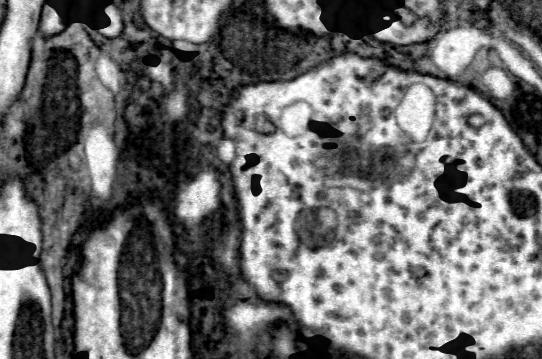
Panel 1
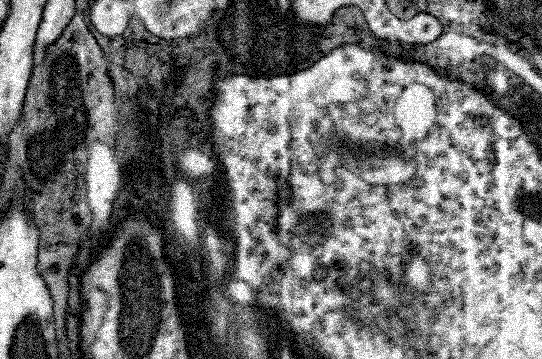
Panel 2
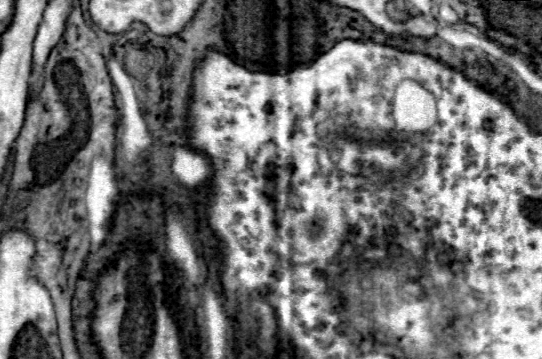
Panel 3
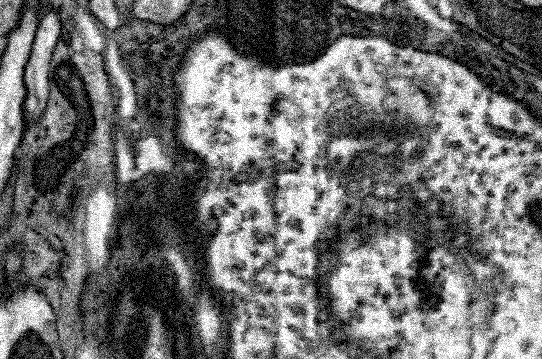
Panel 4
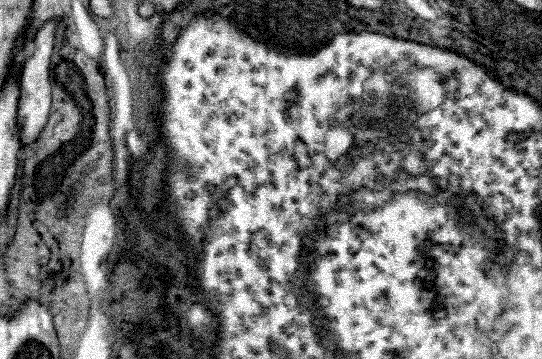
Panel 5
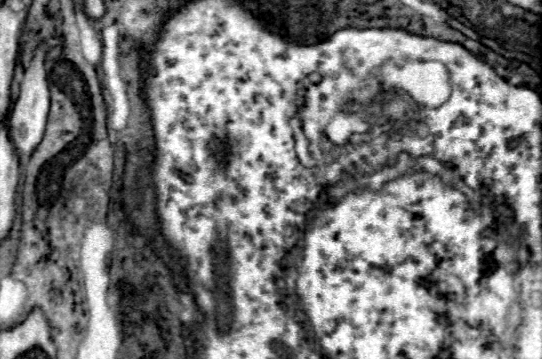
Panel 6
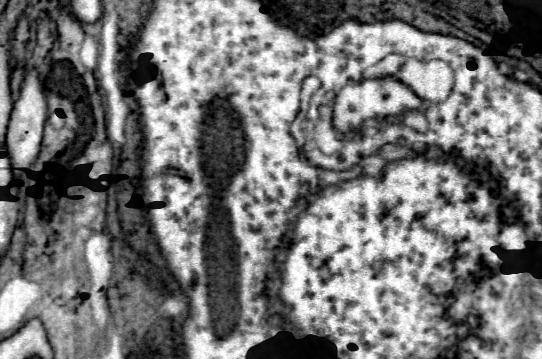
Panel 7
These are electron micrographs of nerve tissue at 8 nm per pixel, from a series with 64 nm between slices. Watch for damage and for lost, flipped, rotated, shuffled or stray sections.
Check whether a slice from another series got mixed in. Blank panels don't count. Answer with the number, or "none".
none

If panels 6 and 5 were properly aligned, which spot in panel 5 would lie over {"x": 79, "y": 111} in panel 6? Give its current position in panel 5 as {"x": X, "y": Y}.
{"x": 79, "y": 111}

